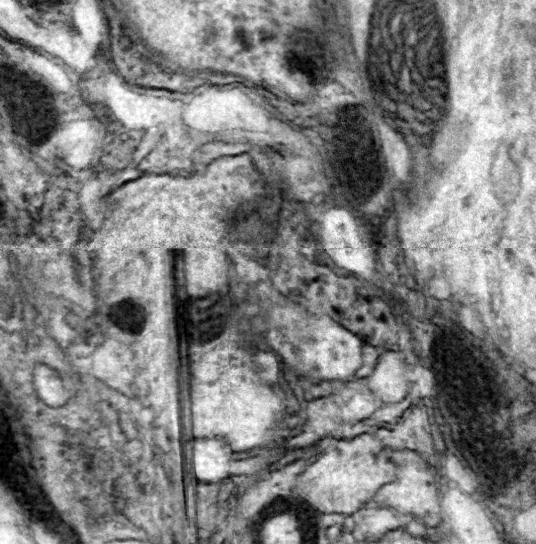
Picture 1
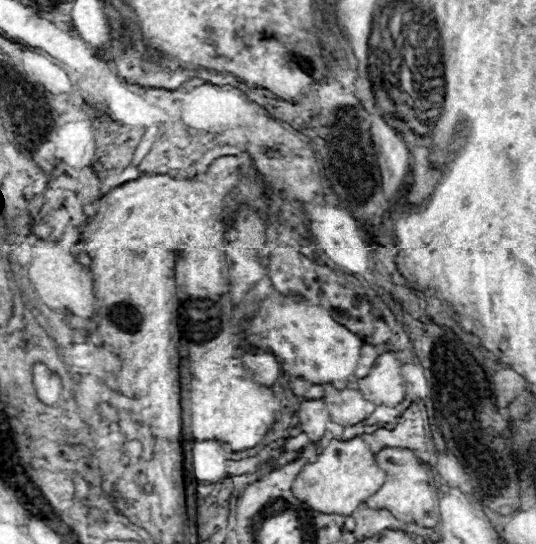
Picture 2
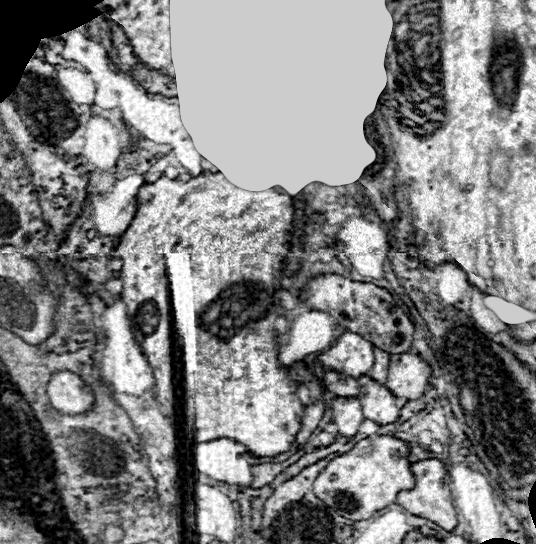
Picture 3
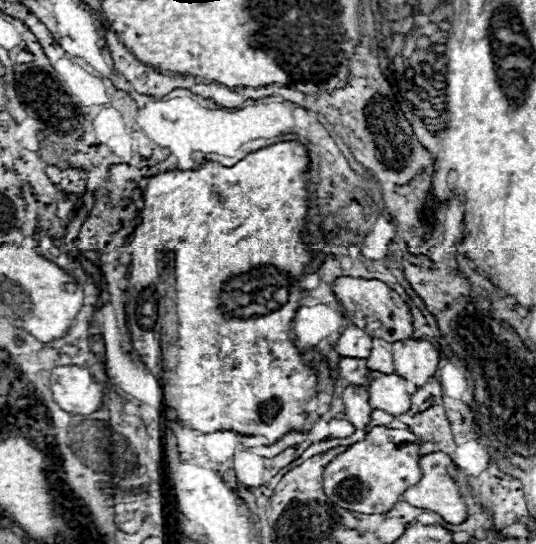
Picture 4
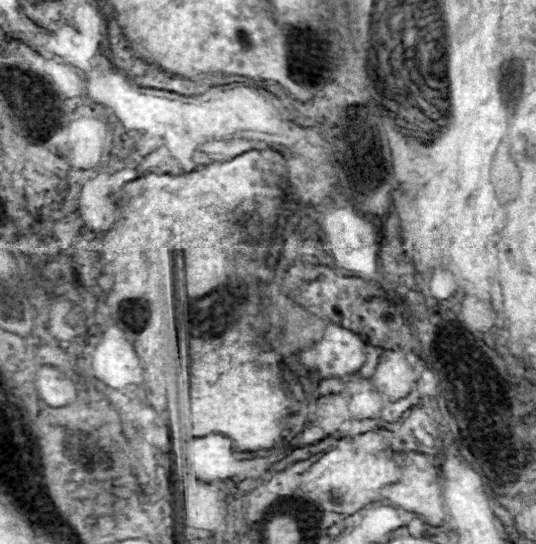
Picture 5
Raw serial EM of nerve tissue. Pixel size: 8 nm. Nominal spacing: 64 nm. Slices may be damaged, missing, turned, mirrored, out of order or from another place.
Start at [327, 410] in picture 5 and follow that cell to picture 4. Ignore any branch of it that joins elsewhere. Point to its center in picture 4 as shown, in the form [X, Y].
[356, 401]

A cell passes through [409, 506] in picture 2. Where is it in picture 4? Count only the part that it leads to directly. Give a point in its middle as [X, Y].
[437, 492]

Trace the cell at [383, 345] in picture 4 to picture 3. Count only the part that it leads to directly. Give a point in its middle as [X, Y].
[380, 370]

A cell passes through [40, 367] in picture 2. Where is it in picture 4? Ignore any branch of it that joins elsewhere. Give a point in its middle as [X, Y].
[76, 392]

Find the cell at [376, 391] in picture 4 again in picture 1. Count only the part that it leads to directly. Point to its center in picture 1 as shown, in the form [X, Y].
[355, 403]

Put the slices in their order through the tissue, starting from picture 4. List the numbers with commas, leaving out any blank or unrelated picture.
4, 3, 5, 1, 2

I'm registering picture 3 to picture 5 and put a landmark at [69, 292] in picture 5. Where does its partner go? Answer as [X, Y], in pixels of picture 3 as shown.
[76, 297]

